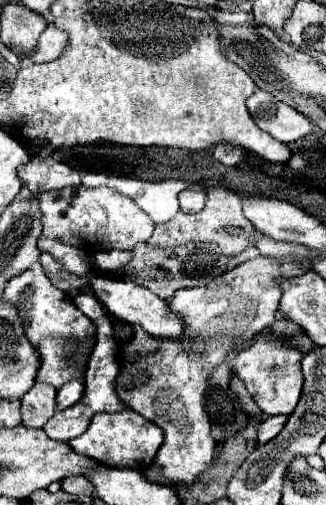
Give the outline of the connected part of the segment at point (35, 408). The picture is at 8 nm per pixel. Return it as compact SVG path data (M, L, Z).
M35 384L21 400L21 416L25 428L43 428L55 414L55 388L49 384Z

